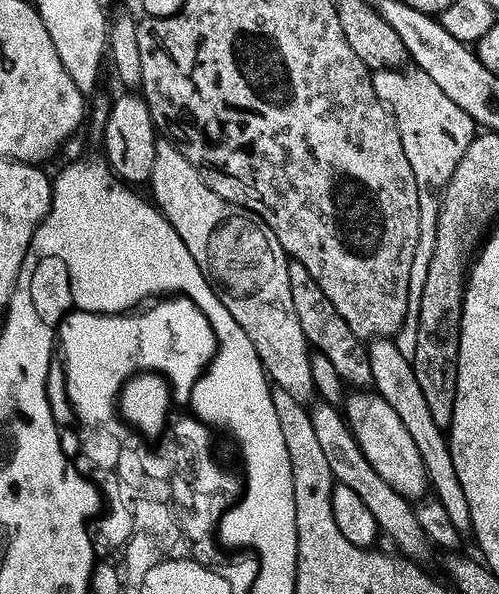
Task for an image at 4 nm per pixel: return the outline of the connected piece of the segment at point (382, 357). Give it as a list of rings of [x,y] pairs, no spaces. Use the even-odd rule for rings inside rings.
[[[375,338],[368,343],[367,353],[373,377],[372,389],[383,400],[387,400],[391,408],[395,408],[395,416],[399,416],[399,420],[403,420],[403,428],[411,432],[411,440],[415,440],[415,448],[419,448],[419,456],[423,456],[432,493],[437,502],[443,504],[443,509],[458,533],[462,536],[468,535],[473,529],[471,508],[467,508],[467,496],[463,496],[463,484],[459,484],[459,475],[455,472],[455,464],[451,460],[446,433],[435,424],[435,420],[431,420],[427,400],[423,400],[419,380],[415,380],[410,355],[401,354],[395,343],[396,341],[390,338]]]

